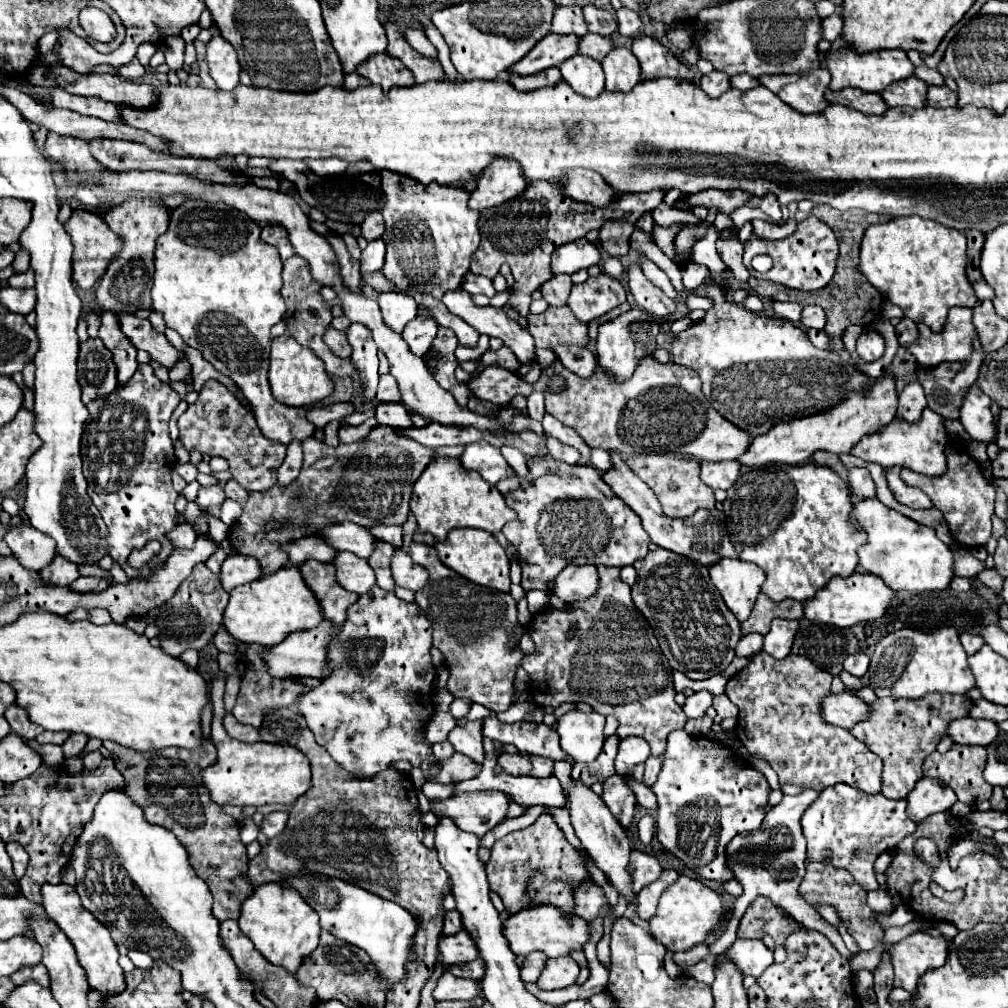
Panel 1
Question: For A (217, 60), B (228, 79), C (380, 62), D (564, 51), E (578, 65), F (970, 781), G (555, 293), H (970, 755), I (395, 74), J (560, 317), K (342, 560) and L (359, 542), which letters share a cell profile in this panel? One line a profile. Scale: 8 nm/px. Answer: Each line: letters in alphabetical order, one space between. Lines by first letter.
A B
C I
D
E
F H
G
J
K
L

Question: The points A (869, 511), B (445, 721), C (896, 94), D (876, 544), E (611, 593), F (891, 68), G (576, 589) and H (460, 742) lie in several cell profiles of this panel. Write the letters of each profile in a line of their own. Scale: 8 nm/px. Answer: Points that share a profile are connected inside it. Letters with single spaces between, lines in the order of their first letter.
A D
B
C
E
F
G
H

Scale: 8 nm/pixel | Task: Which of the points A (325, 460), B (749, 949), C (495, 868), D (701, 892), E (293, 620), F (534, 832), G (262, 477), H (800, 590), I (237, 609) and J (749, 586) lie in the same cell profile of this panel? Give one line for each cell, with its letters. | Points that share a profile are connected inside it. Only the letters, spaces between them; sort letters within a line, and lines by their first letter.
A
B
C F
D
E I
G
H
J

